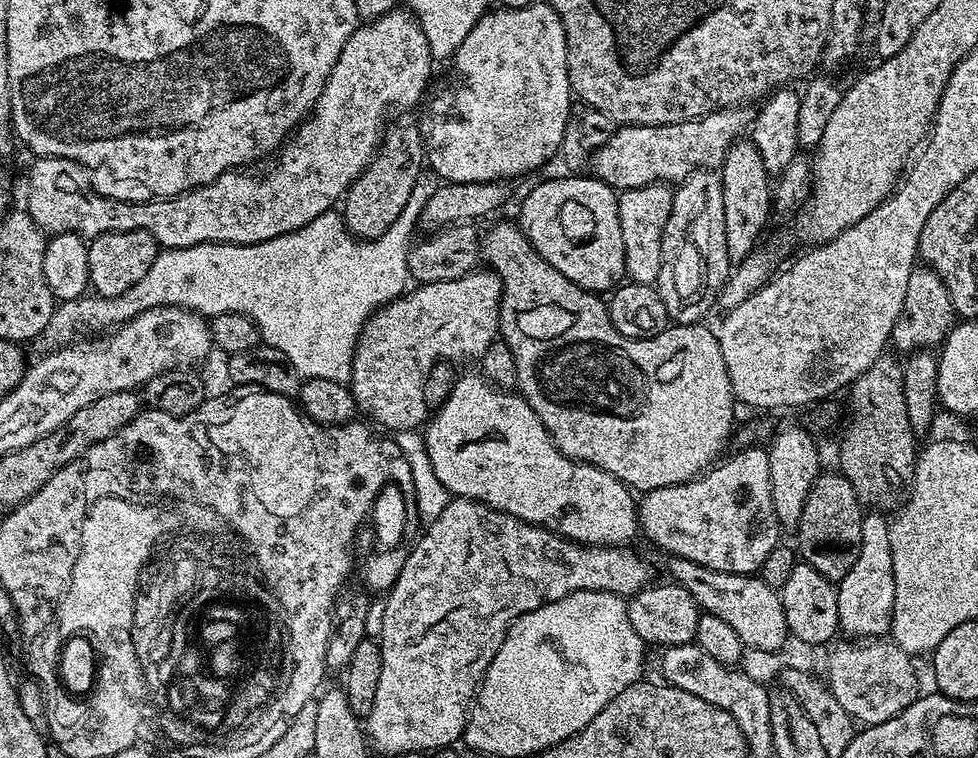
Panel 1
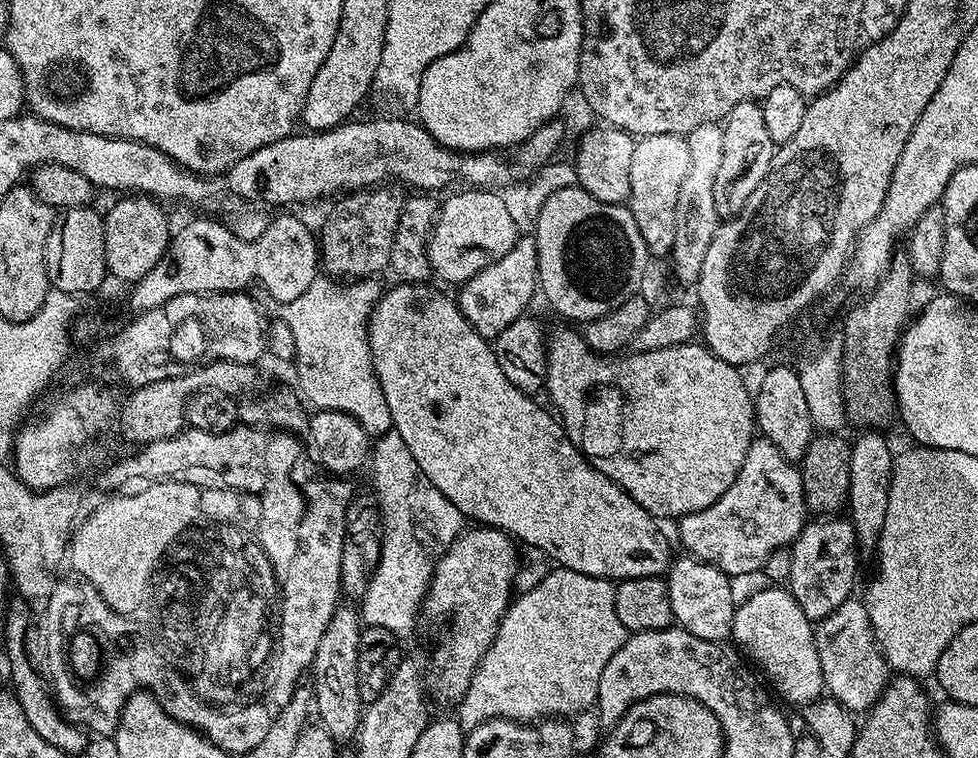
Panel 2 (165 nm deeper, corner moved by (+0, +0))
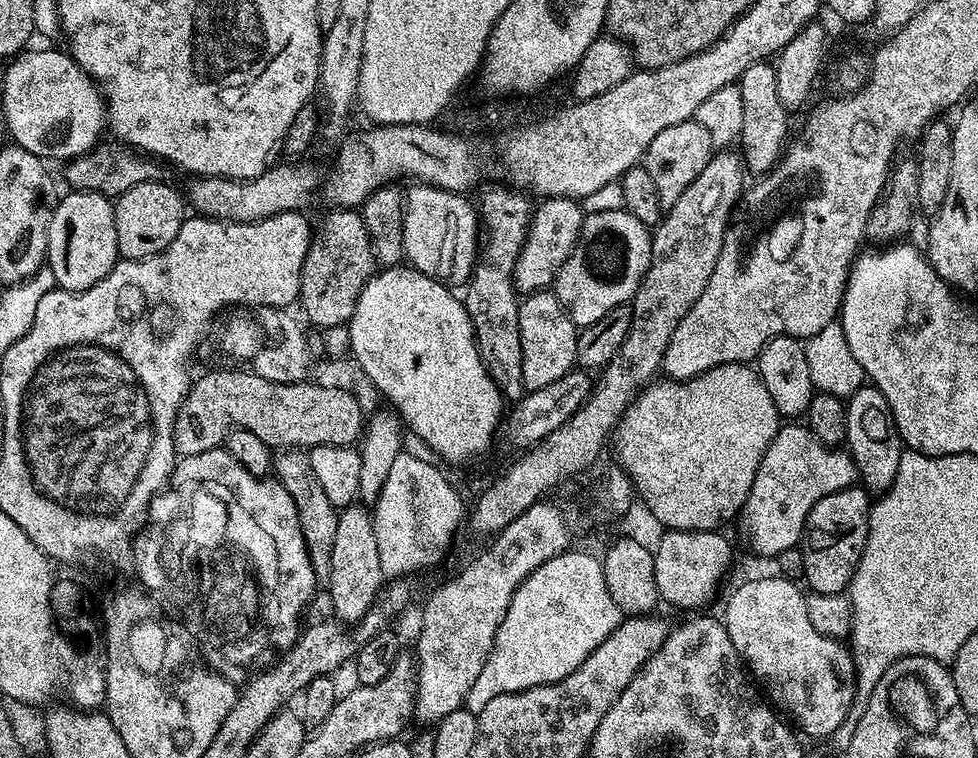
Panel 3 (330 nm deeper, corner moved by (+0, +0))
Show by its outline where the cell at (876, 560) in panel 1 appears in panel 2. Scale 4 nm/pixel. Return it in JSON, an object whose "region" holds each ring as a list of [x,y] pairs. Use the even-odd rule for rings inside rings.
{"region":[[[864,430],[859,433],[857,440],[851,441],[850,454],[850,490],[848,491],[847,511],[854,530],[856,543],[861,553],[875,553],[880,544],[882,522],[886,522],[886,502],[890,498],[890,480],[892,479],[892,462],[894,451],[883,440],[881,433],[876,430]]]}

